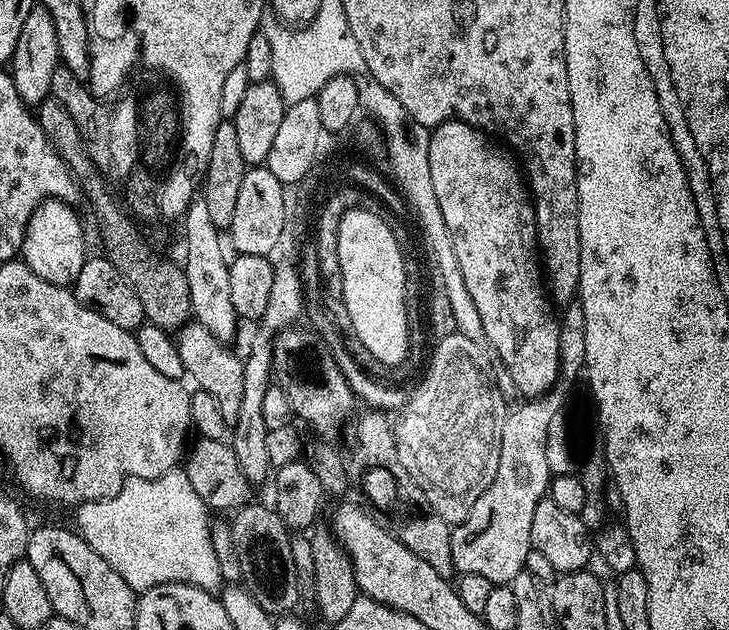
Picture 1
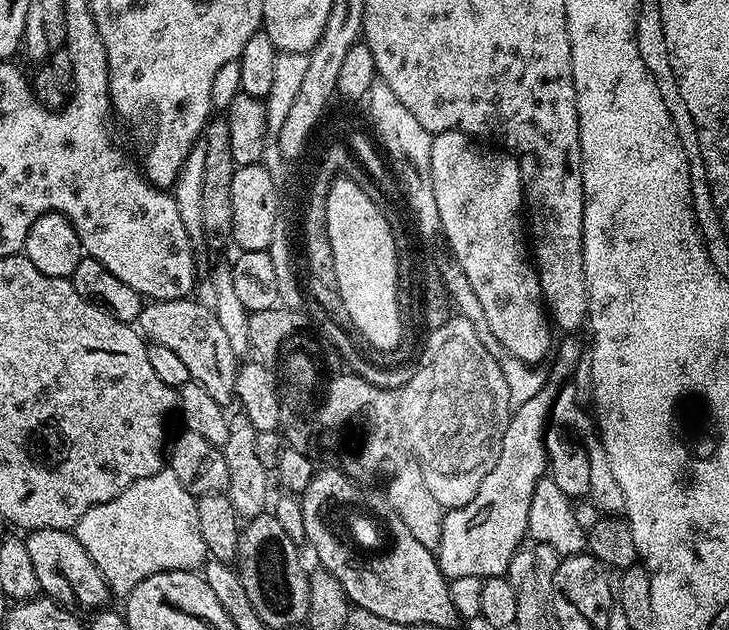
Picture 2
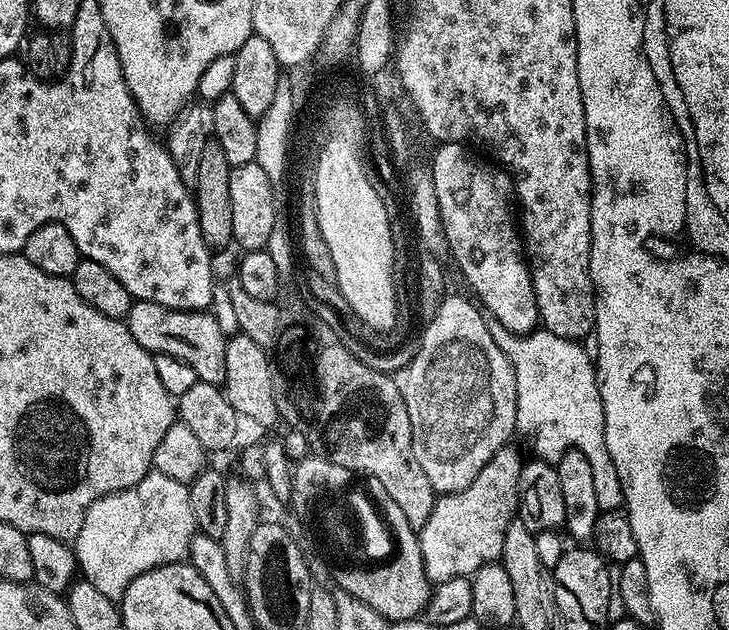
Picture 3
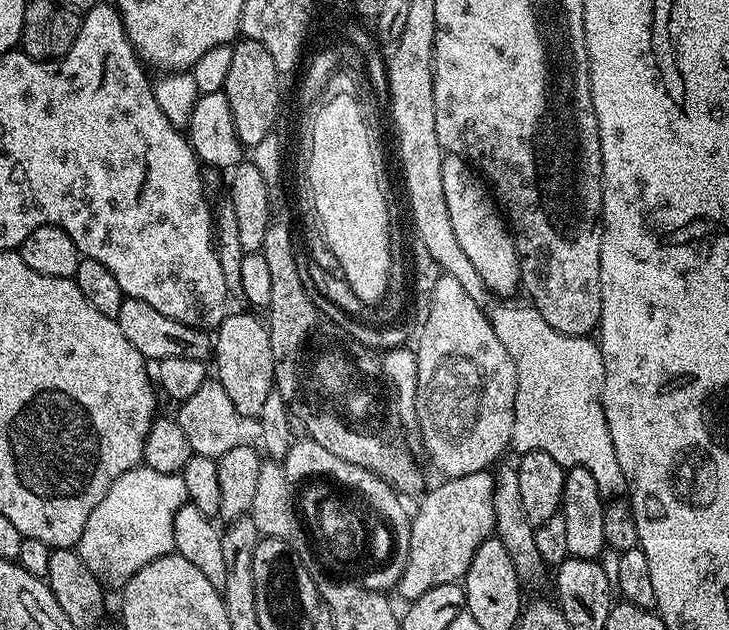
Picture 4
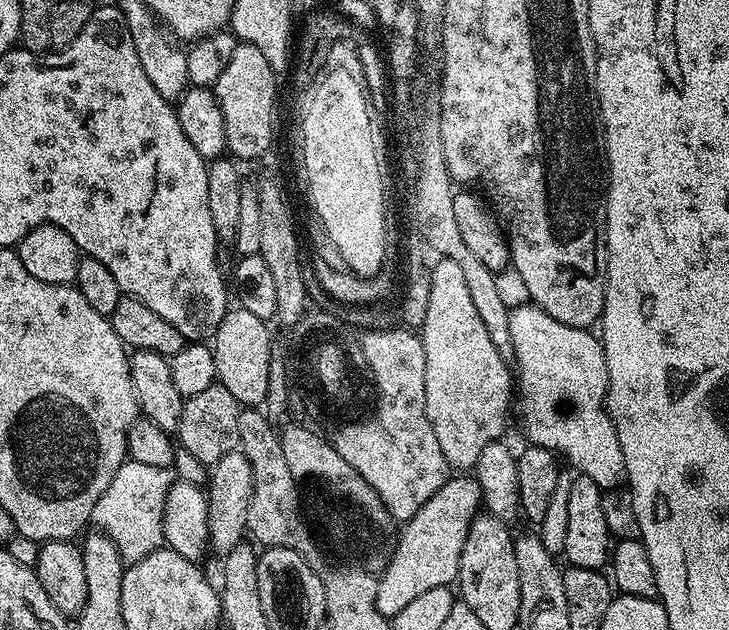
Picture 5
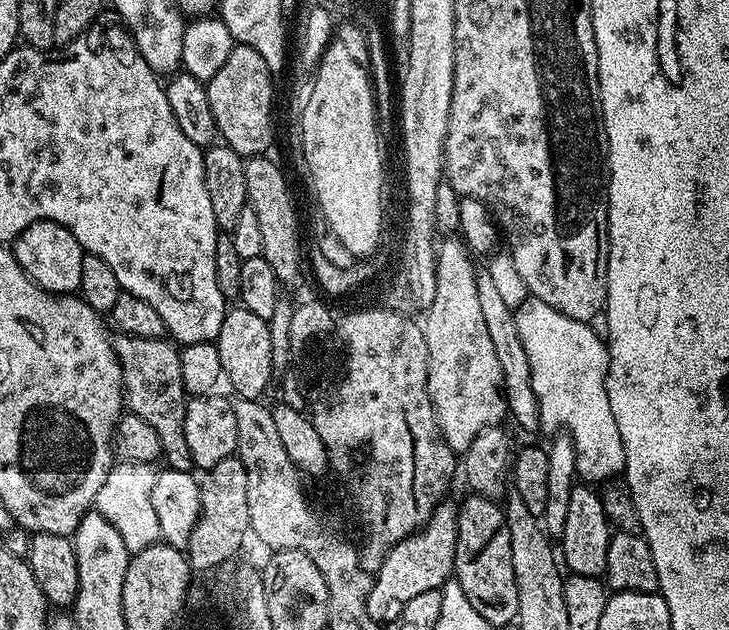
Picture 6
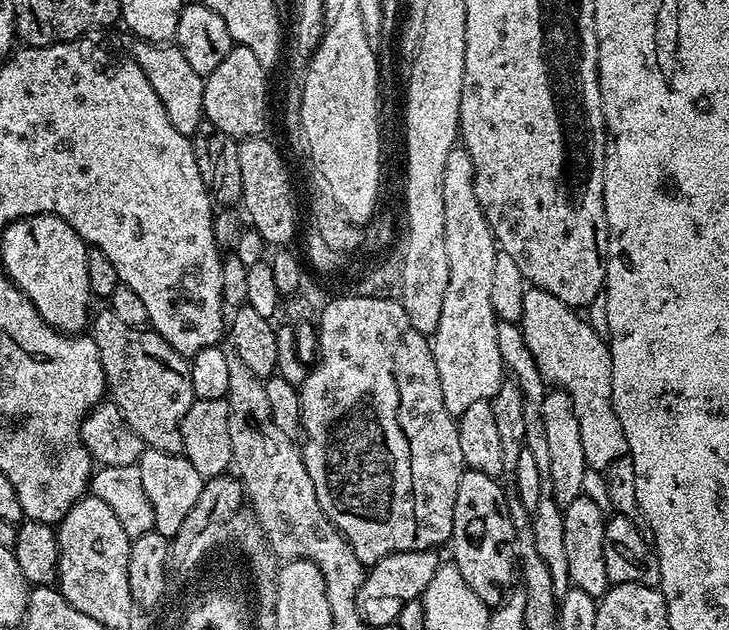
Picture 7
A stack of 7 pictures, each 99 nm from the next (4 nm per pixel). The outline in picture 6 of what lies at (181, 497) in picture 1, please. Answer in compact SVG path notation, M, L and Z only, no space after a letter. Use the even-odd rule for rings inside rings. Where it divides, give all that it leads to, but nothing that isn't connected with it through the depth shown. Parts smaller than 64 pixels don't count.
M116 462L110 474L106 474L106 482L102 482L102 487L98 489L94 511L102 514L102 518L118 530L129 554L146 550L160 540L158 514L154 510L156 473L157 469L151 464Z

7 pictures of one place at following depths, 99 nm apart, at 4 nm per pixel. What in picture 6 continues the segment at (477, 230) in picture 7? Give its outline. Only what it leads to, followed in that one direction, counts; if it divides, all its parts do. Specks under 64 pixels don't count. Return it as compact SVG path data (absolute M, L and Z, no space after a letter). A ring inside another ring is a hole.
M444 238L444 241L439 241L438 247L435 249L436 253L436 293L434 294L434 302L430 304L430 306L423 313L424 320L422 319L422 327L424 329L424 337L426 338L426 350L428 351L428 393L430 394L430 398L432 399L432 409L434 410L434 414L436 415L436 421L438 422L438 426L440 427L440 432L446 438L446 442L452 448L453 452L457 454L462 454L468 447L470 446L470 442L474 442L474 438L478 438L478 434L482 434L482 430L486 430L487 428L497 427L501 423L500 419L505 419L506 416L506 401L504 399L504 375L502 374L502 366L498 366L498 357L494 355L494 346L490 343L490 333L486 330L486 321L482 318L482 309L478 303L478 286L476 285L476 273L478 271L477 265L472 265L473 257L470 255L469 249L466 247L466 244L463 239L457 238L457 240L452 240L456 238Z

